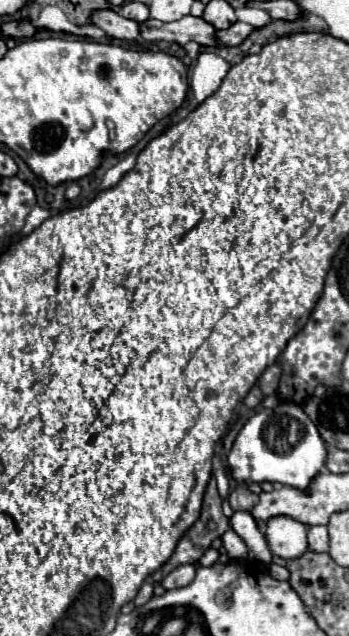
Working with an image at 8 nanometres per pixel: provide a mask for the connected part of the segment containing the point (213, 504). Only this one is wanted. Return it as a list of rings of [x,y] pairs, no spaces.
[[[211,478],[205,490],[203,510],[199,520],[183,534],[171,558],[153,574],[153,582],[161,582],[173,568],[181,564],[197,564],[203,552],[211,546],[211,542],[219,538],[227,528],[229,528],[229,520],[221,512],[221,498],[217,494],[215,478]]]

